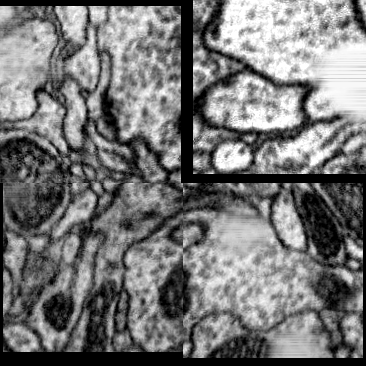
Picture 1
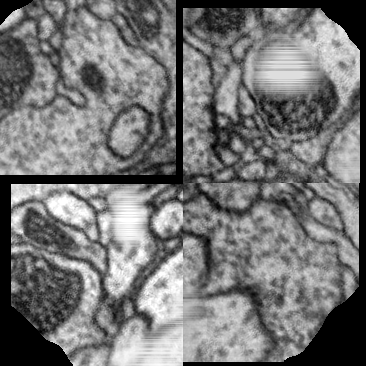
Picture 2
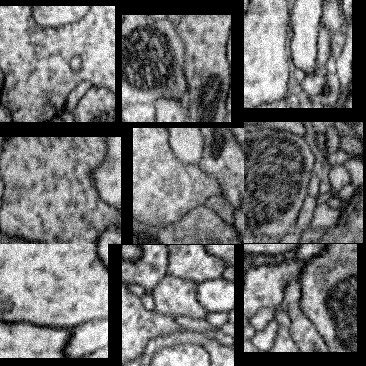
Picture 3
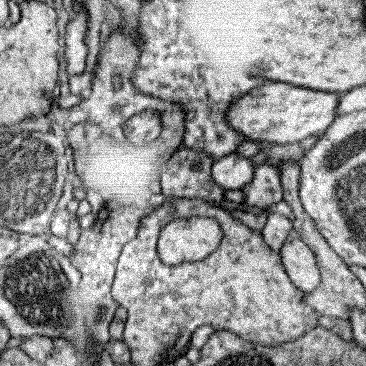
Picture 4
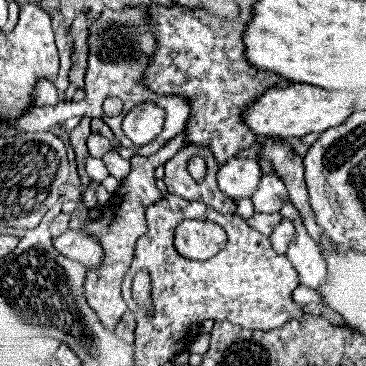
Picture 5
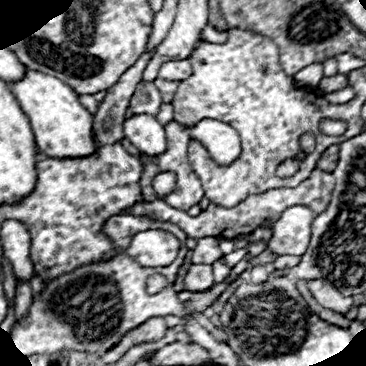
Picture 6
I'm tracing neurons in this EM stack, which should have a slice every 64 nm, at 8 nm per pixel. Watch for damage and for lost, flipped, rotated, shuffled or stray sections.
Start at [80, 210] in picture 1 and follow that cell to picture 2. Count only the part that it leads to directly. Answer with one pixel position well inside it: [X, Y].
[224, 101]

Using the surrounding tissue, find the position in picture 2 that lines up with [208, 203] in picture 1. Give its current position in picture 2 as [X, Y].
[132, 167]

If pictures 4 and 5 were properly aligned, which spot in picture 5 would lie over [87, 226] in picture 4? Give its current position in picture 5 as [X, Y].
[90, 220]

